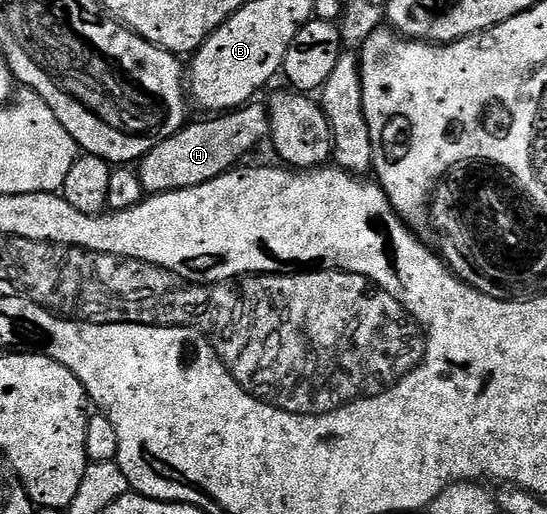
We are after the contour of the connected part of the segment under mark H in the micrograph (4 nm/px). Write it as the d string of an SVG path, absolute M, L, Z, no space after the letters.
M253 101L236 111L205 117L202 123L186 122L179 133L167 137L167 141L159 141L155 149L140 159L136 173L149 195L162 195L203 185L234 170L244 155L251 154L264 139L266 142L269 138L269 112L266 104Z

